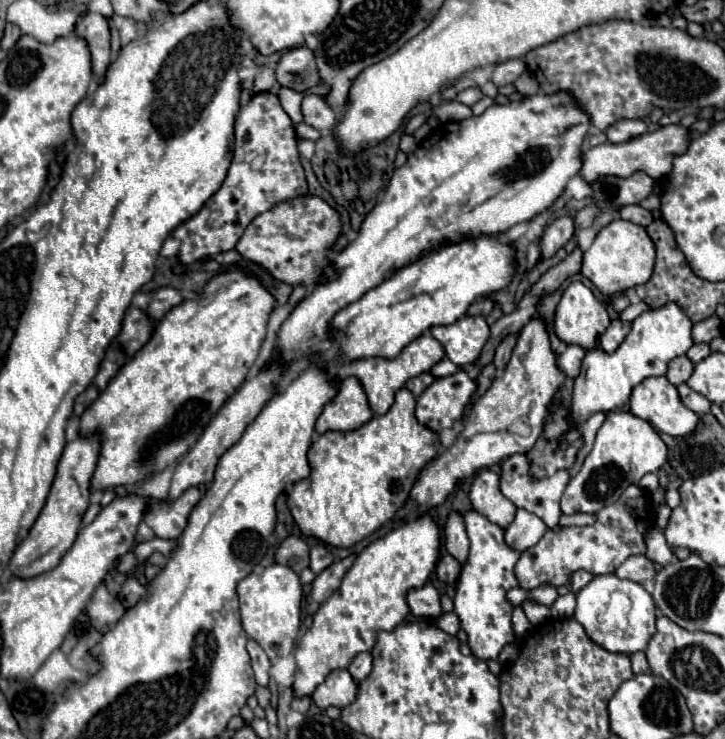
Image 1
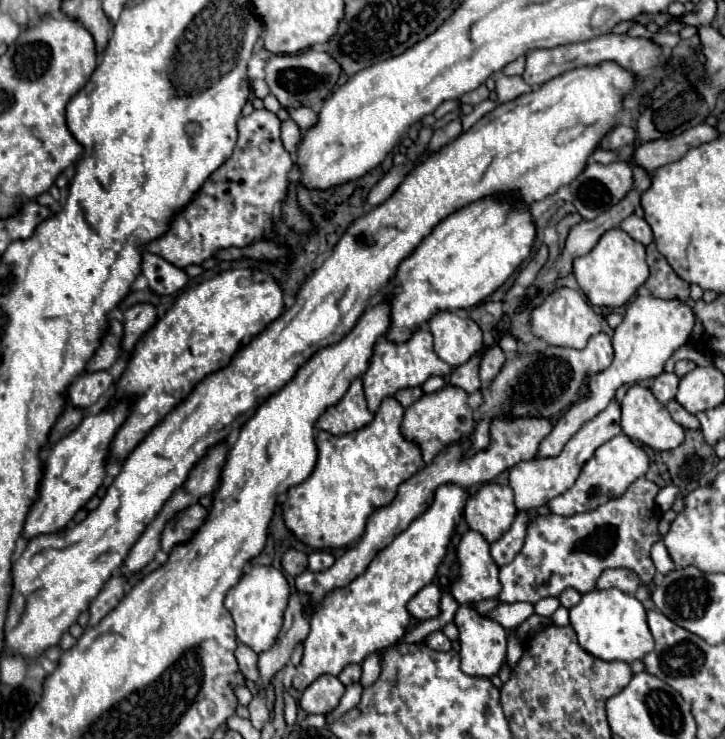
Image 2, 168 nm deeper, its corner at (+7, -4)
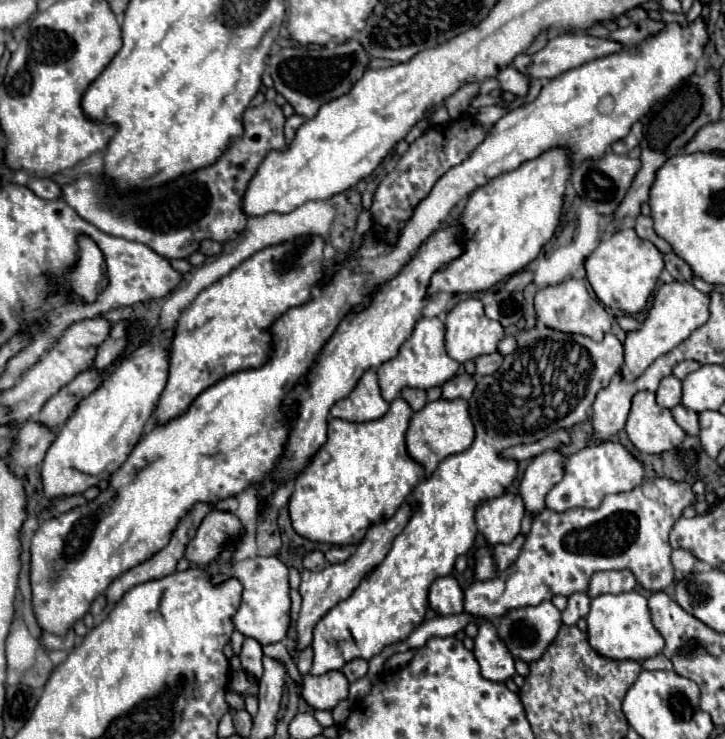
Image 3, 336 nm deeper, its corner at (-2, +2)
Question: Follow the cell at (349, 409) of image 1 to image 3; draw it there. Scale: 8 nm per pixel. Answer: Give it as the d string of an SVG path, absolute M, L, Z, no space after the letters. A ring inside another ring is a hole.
M367 370L351 394L331 408L331 416L349 422L369 422L381 418L387 410L389 404L381 396L377 374L373 370Z

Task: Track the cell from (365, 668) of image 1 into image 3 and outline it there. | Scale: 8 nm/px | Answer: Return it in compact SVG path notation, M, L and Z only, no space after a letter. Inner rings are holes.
M357 658L357 660L351 660L349 664L345 664L343 668L341 668L341 672L347 676L347 680L349 682L355 682L355 680L359 680L359 678L363 678L365 674L367 674L367 660L361 660L361 658Z

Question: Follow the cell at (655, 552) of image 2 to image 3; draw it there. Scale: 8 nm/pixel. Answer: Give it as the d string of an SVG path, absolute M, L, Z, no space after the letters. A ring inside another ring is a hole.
M673 550L671 560L673 560L675 570L679 570L679 572L683 572L683 574L693 572L695 562L697 562L697 558L695 558L691 552L687 552L687 550Z

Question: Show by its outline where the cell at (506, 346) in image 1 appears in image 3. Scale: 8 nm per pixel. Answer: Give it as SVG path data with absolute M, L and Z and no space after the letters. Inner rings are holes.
M499 352L487 354L487 356L479 356L479 358L475 358L475 370L477 370L479 376L493 374L501 366L501 360L503 360L503 356Z

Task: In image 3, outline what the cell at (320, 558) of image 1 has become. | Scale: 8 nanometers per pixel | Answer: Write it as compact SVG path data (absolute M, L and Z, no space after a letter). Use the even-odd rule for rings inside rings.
M333 546L333 548L329 548L327 552L325 552L325 558L331 562L331 564L337 564L337 562L345 562L347 558L351 556L351 552L347 550L347 548L339 548L339 546Z

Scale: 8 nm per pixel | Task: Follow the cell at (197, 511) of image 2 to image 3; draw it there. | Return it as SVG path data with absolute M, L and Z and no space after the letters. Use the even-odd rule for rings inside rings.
M211 510L197 530L197 536L187 544L185 558L197 568L209 568L219 554L229 546L239 546L245 526L229 512Z

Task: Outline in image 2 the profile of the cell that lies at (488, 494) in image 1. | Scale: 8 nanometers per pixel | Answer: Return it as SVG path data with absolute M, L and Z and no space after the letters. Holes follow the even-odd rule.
M494 482L482 484L482 488L474 492L464 506L464 518L468 526L484 534L488 542L500 538L512 524L514 516L516 506L510 486L500 486Z

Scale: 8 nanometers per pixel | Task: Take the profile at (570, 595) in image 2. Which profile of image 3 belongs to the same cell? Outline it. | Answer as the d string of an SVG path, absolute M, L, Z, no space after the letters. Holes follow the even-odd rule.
M583 592L569 596L569 604L563 610L563 624L573 626L575 622L579 622L579 618L585 618L589 614L589 602L589 596Z

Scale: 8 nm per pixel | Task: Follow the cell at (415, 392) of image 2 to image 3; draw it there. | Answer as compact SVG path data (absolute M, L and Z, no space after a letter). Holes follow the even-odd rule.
M403 388L403 390L401 390L401 398L403 398L415 412L419 412L419 410L427 404L425 390L417 390L417 388Z

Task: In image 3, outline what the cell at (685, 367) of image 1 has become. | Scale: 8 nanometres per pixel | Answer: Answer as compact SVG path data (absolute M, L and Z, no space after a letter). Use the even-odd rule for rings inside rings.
M667 376L661 380L659 390L655 392L657 404L661 408L673 408L681 402L681 382L675 376Z

